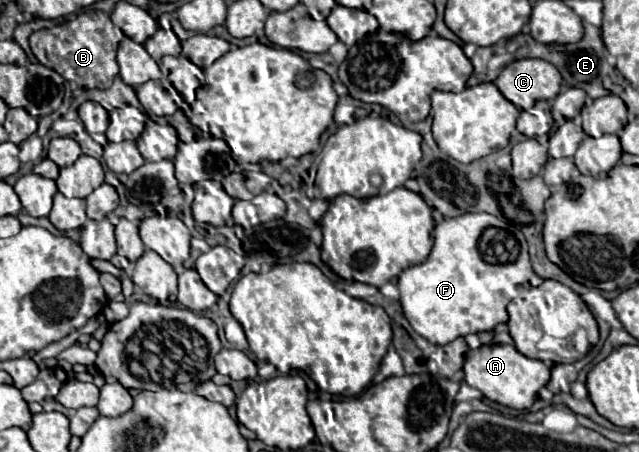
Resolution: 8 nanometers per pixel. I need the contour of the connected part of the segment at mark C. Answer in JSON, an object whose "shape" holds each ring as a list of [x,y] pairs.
{"shape":[[[524,58],[508,64],[494,80],[498,90],[522,110],[532,108],[536,100],[558,96],[562,76],[556,66],[540,58]]]}

